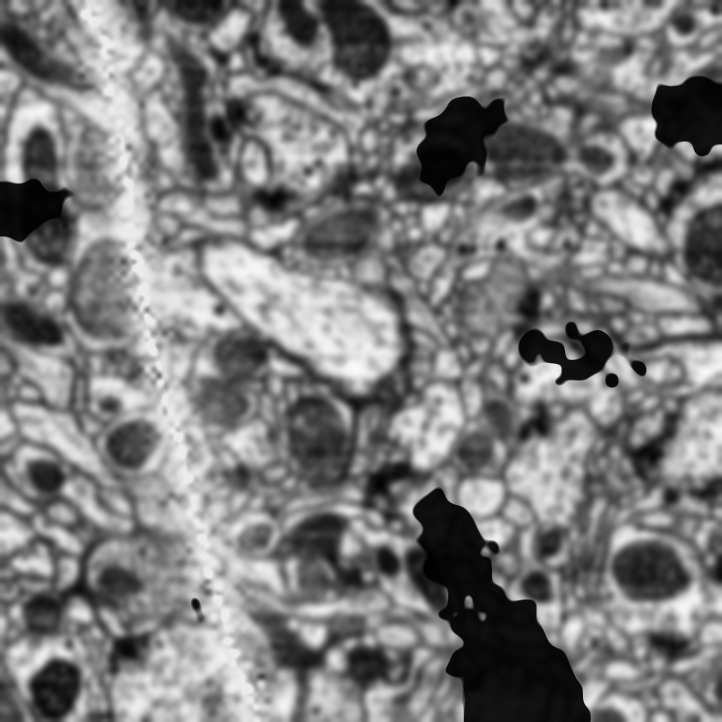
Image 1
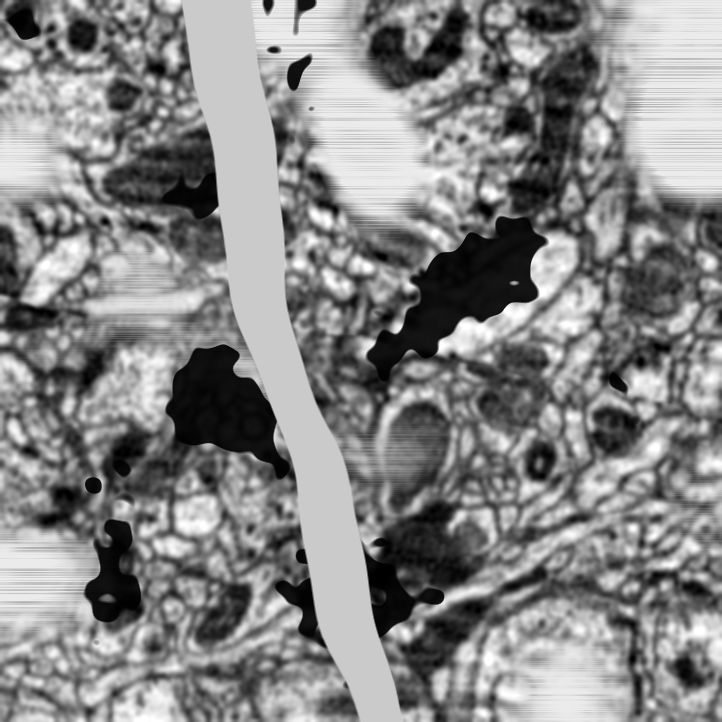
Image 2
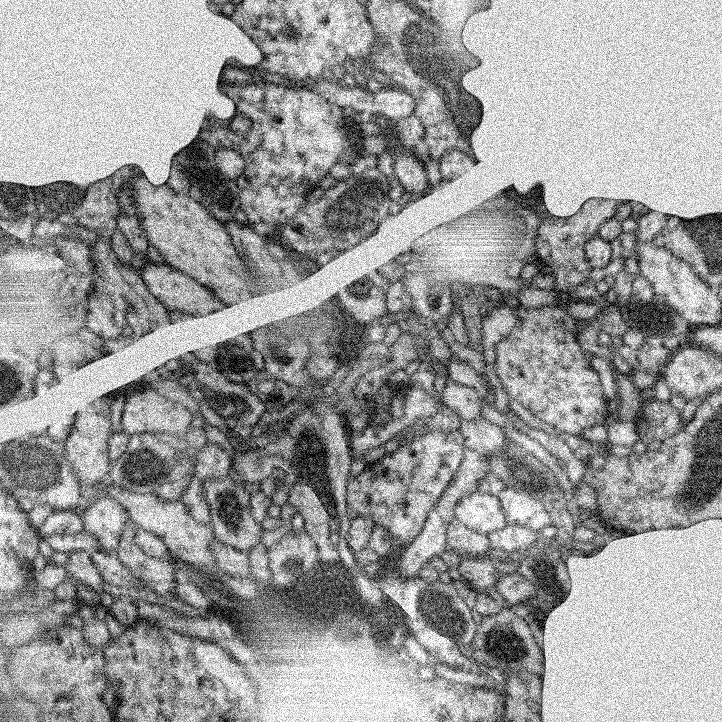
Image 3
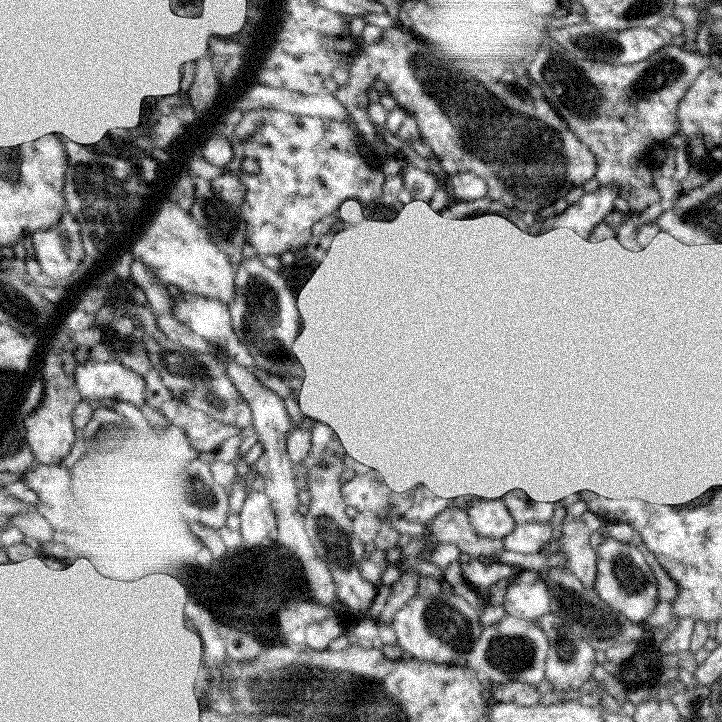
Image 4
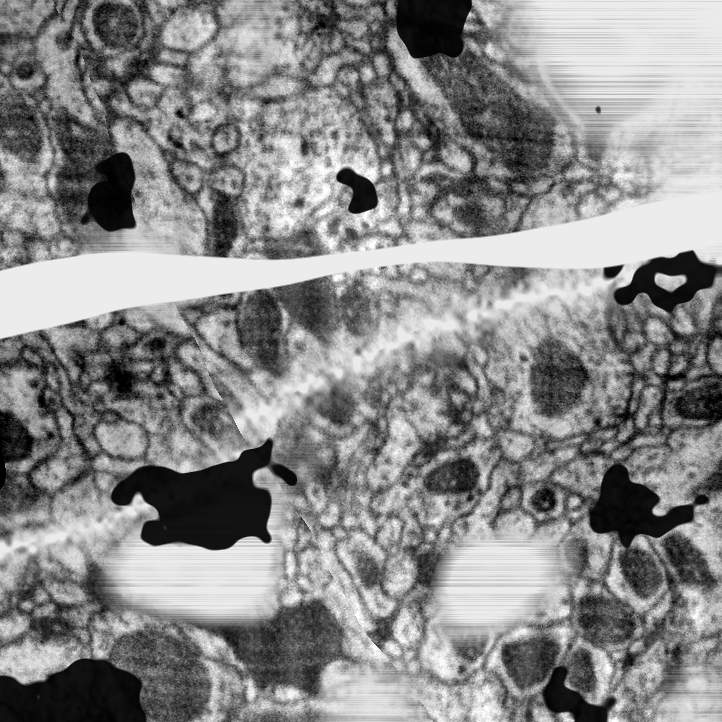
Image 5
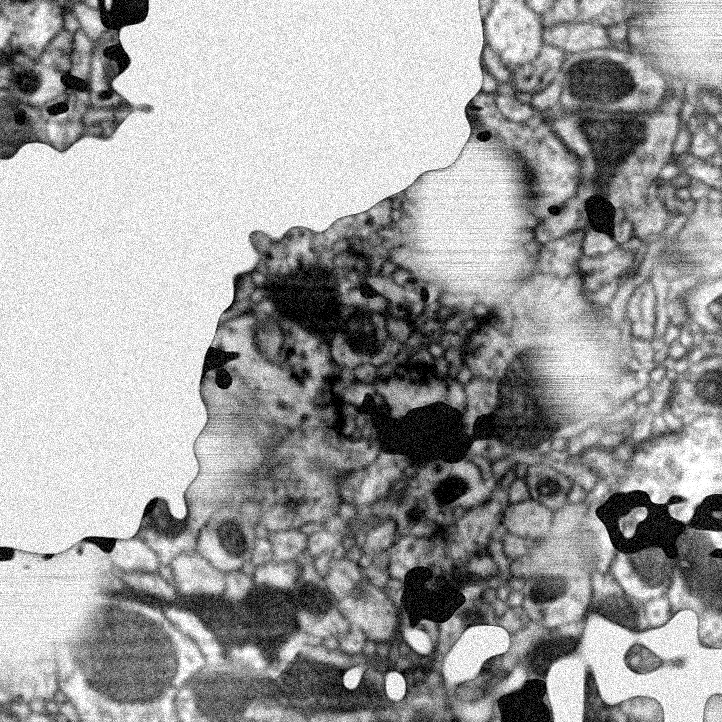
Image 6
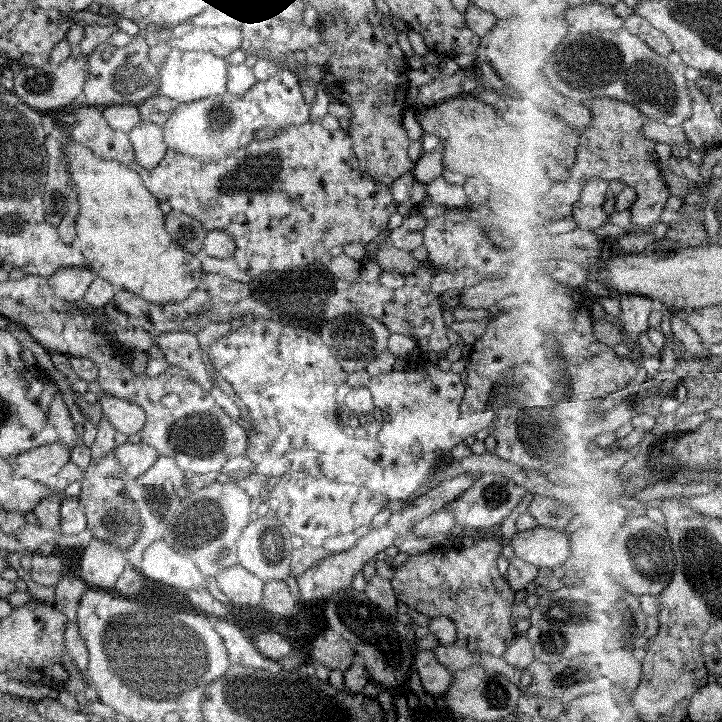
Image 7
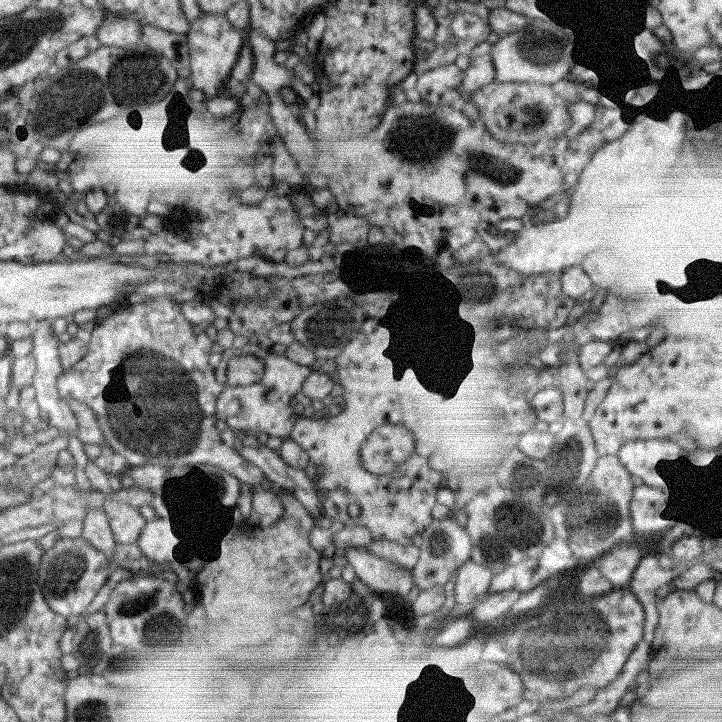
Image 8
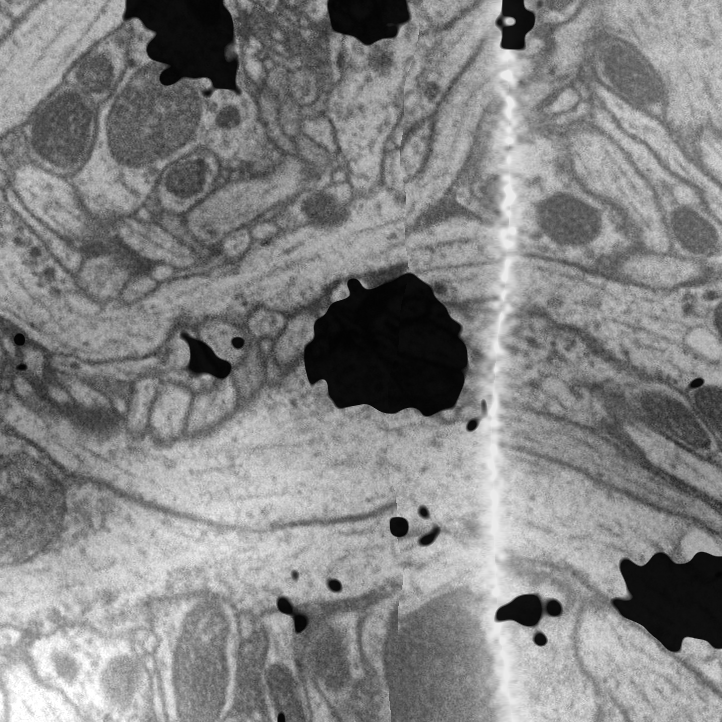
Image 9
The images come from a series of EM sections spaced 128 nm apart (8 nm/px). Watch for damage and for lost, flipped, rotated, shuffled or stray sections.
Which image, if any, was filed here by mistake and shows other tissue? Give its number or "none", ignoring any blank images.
9

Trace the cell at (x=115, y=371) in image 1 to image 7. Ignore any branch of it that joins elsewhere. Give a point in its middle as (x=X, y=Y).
(x=129, y=419)

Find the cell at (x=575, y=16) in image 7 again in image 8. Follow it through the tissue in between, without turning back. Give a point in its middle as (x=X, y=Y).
(x=120, y=32)

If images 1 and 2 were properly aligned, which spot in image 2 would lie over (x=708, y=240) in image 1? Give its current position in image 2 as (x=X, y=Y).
(x=6, y=259)

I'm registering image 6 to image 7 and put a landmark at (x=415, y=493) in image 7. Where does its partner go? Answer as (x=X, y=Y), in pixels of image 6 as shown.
(x=383, y=494)

